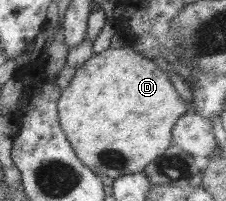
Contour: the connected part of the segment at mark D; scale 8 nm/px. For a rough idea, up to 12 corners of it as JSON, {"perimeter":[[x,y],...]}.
{"perimeter":[[129,43],[61,96],[62,126],[102,177],[144,173],[190,111]]}

